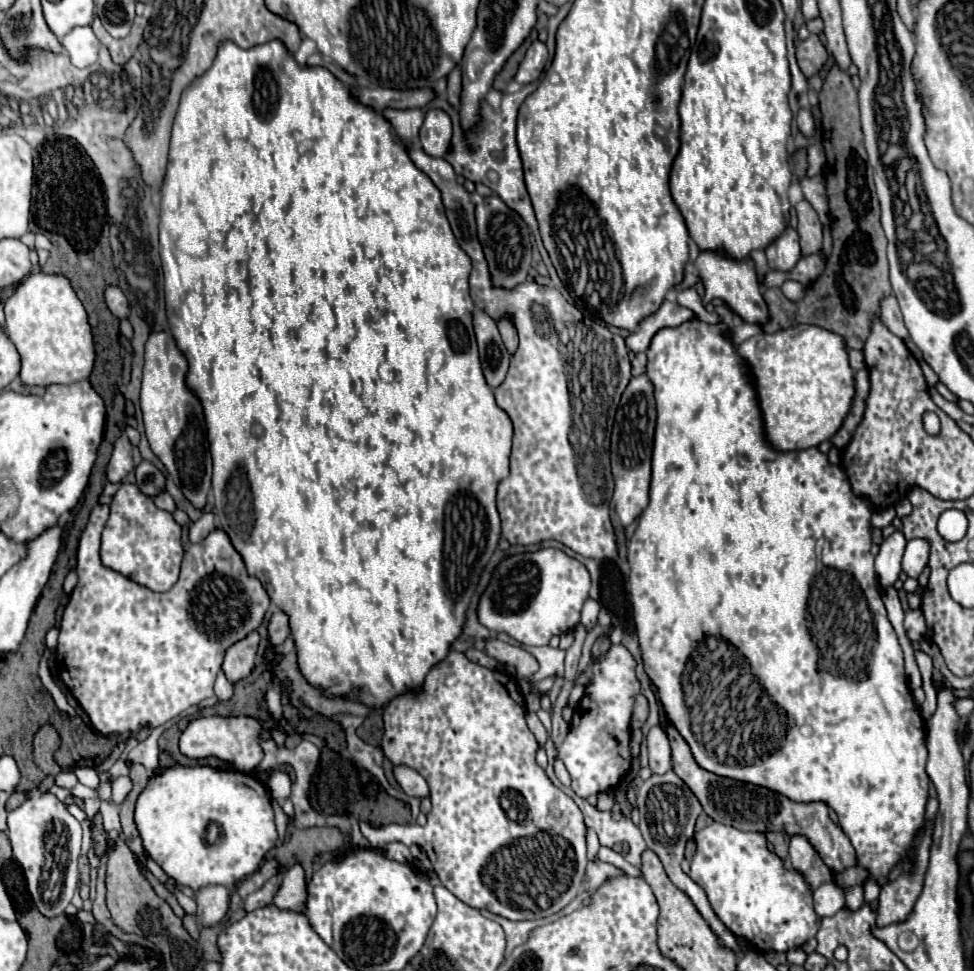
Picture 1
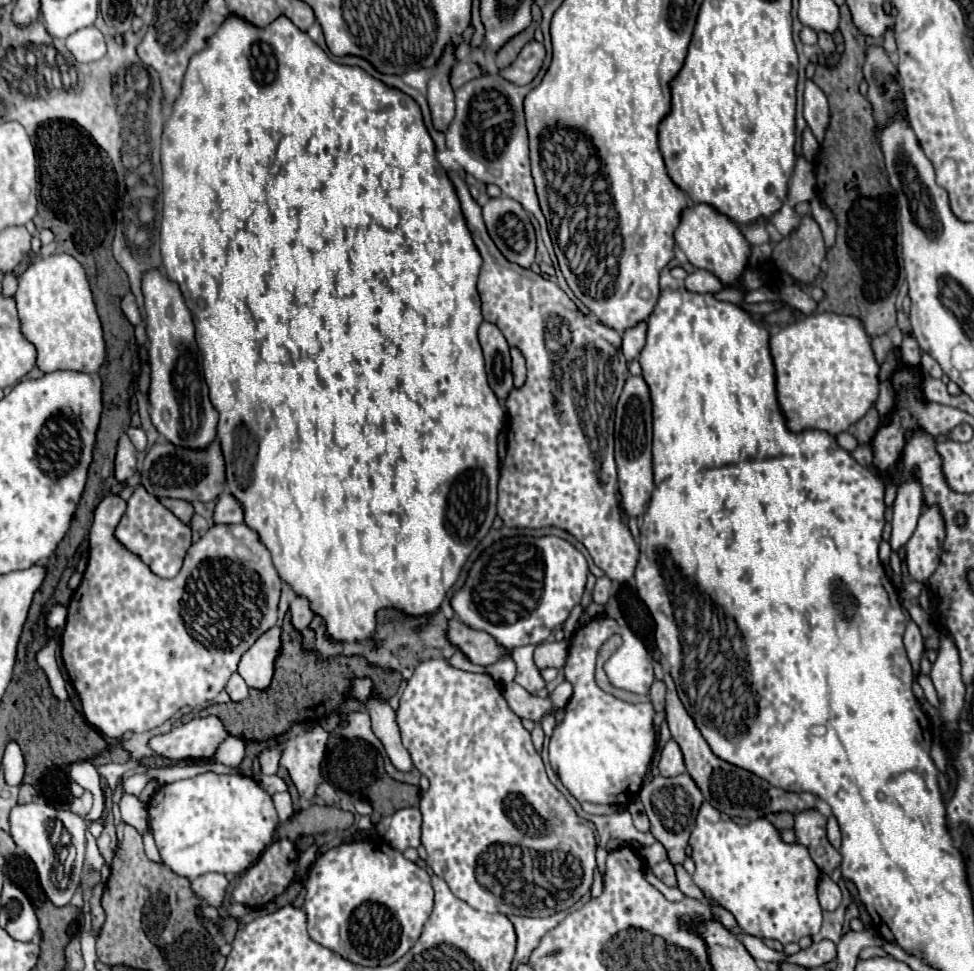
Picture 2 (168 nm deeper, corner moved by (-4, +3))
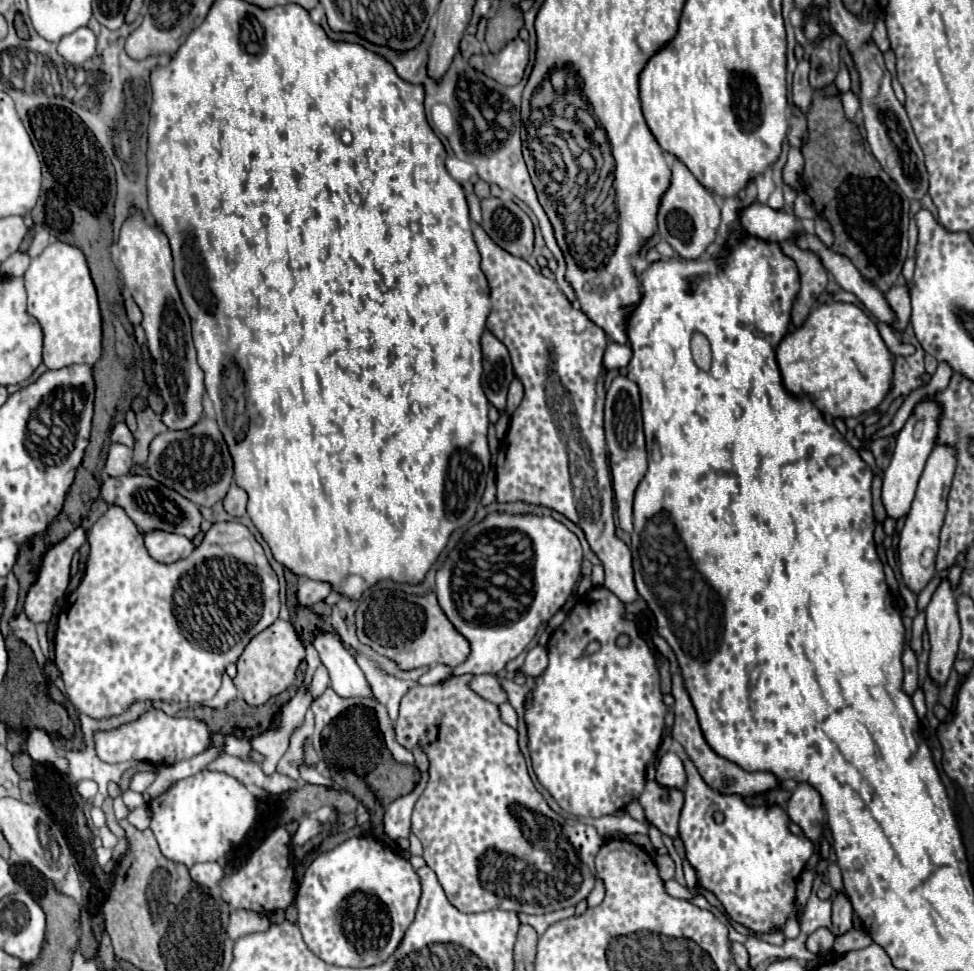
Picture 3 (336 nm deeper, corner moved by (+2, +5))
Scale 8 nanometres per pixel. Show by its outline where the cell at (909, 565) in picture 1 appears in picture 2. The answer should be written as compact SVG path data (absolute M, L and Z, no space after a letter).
M926 508L906 544L906 566L914 580L928 582L938 566L944 536L944 520L938 508Z

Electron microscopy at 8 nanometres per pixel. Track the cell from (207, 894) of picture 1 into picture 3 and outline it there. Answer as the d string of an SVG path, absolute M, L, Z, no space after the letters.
M198 862L190 868L190 876L202 886L216 886L222 878L222 866L218 862Z

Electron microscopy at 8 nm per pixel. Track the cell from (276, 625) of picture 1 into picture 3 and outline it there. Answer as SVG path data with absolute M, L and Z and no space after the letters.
M300 578L298 580L298 602L300 606L312 608L316 602L324 600L332 592L332 586L328 582L318 582L310 578Z

